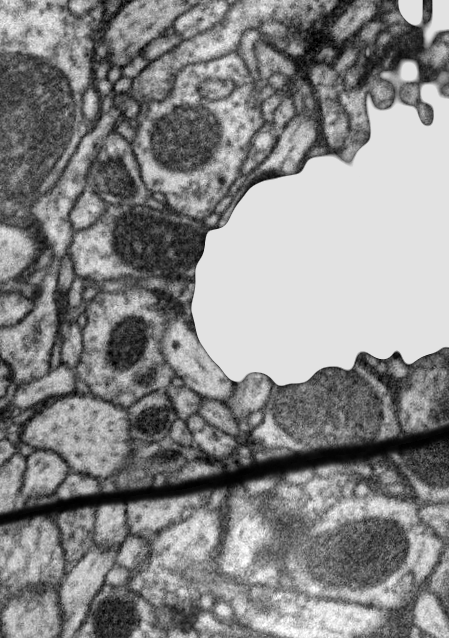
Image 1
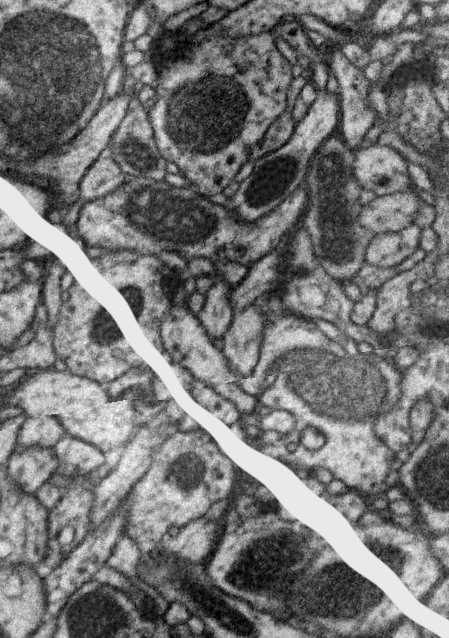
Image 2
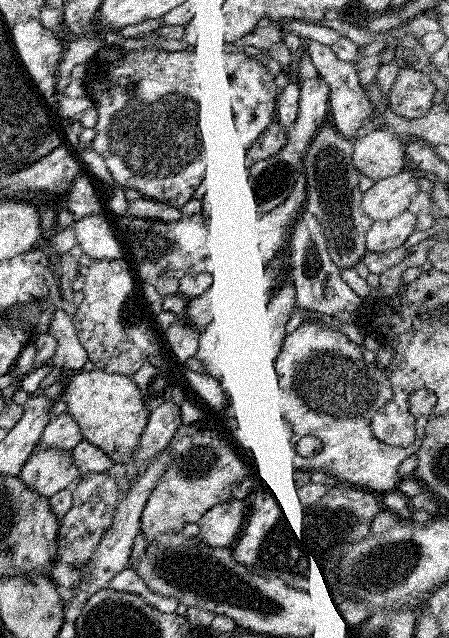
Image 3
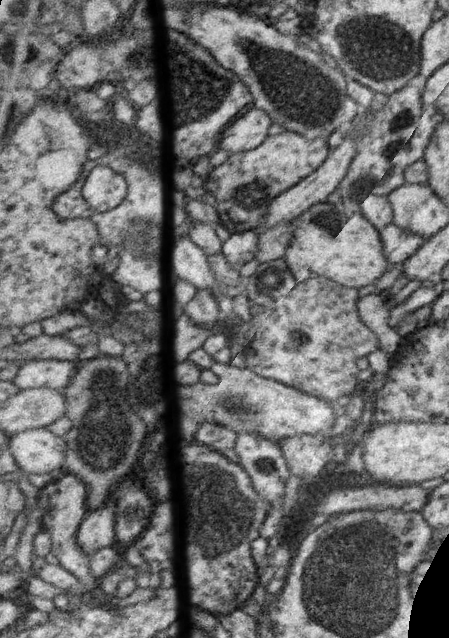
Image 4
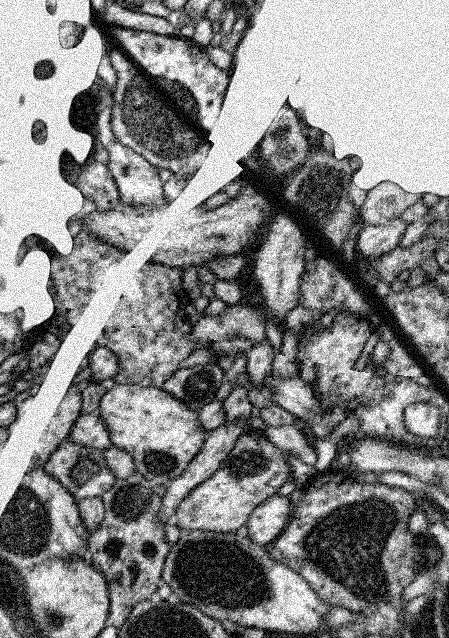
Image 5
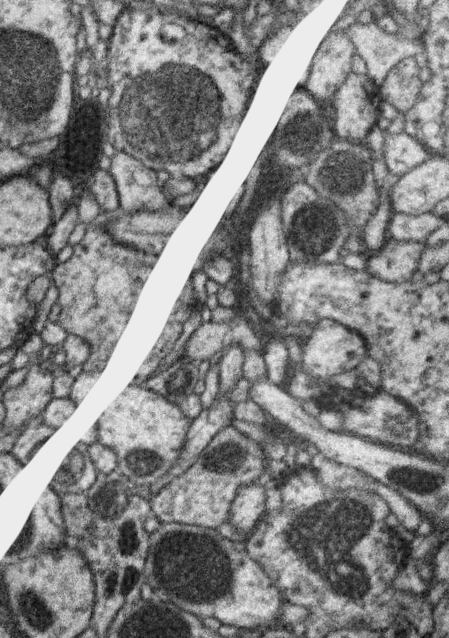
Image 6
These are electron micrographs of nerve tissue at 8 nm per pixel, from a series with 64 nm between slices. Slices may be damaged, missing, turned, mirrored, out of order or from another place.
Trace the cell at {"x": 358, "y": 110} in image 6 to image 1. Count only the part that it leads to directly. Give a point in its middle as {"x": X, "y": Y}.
{"x": 335, "y": 124}

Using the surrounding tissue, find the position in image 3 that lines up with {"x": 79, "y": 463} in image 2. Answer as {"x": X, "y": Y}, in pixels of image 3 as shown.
{"x": 88, "y": 472}

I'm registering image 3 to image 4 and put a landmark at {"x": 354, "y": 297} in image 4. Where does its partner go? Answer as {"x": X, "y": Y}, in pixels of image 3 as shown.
{"x": 95, "y": 360}

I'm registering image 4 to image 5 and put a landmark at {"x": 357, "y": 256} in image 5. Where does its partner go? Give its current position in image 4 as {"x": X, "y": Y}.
{"x": 69, "y": 367}

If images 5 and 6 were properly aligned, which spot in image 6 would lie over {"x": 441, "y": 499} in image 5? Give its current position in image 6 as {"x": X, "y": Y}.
{"x": 415, "y": 503}

